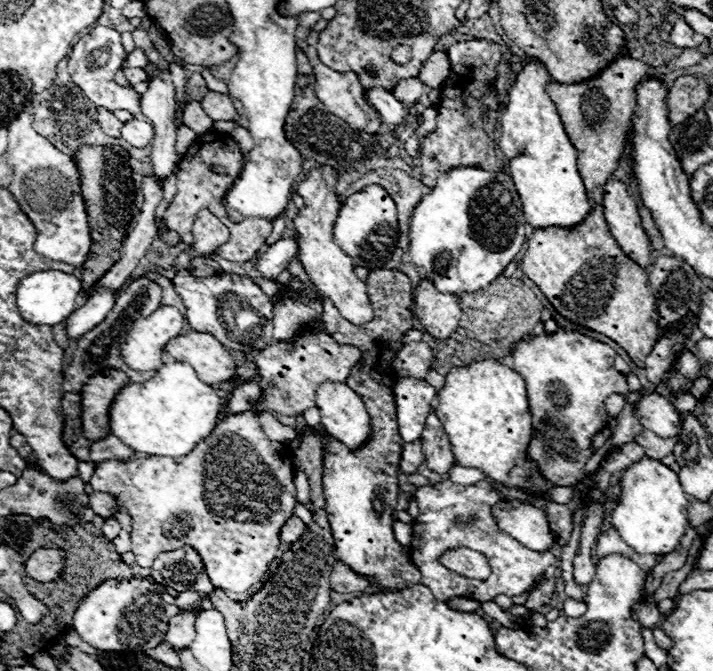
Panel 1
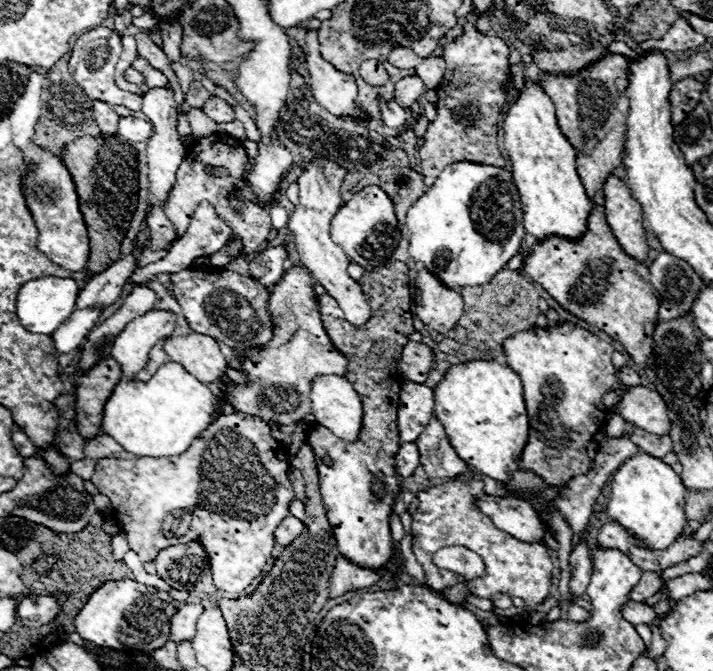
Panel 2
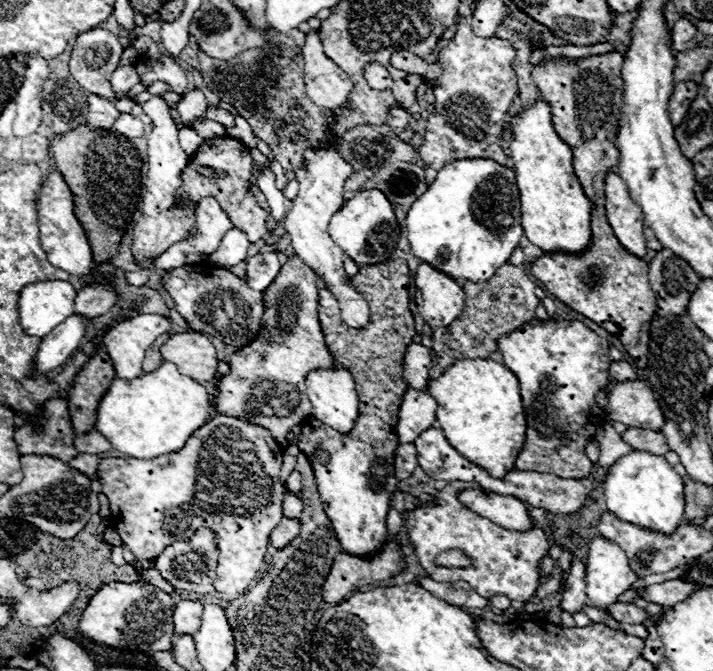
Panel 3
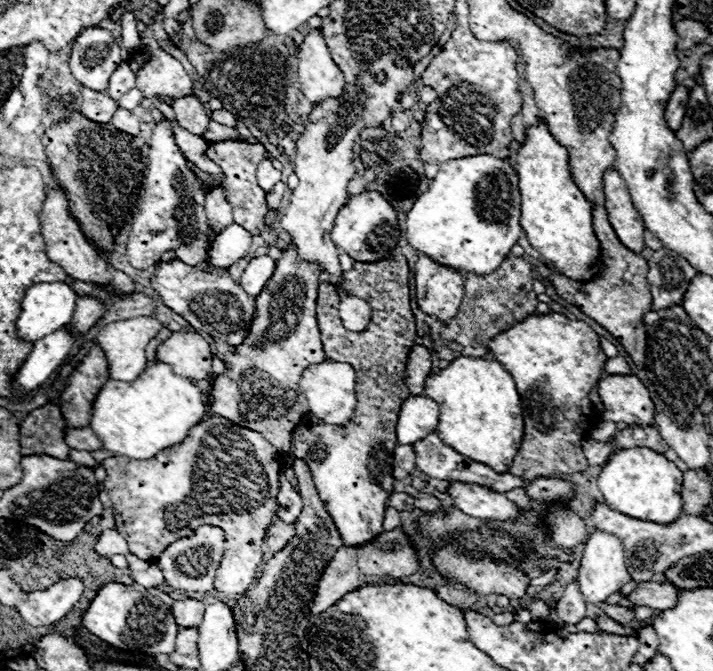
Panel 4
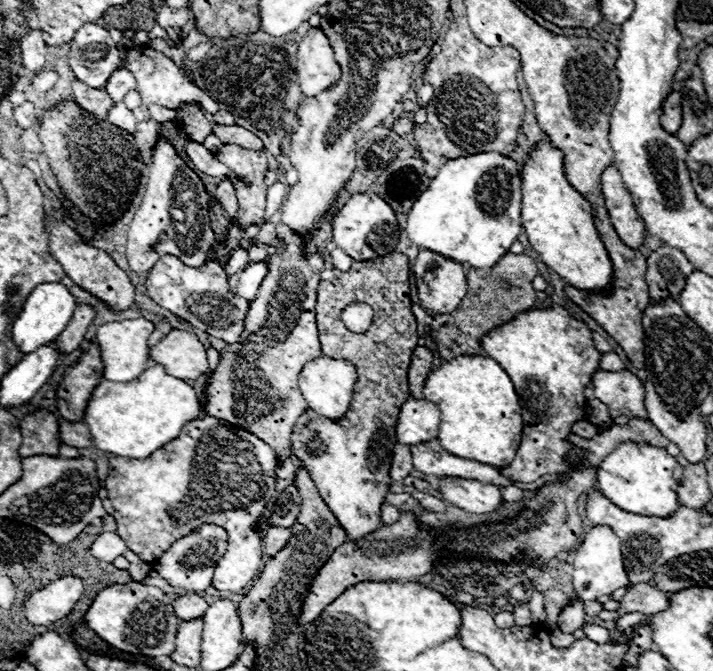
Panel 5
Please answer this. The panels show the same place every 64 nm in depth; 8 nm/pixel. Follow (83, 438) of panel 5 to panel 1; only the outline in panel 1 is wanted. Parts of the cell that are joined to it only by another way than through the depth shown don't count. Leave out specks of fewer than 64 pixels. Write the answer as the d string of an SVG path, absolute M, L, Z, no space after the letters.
M108 436L100 442L94 442L90 446L90 460L100 464L104 460L118 460L118 462L128 462L130 458L136 456L136 450L128 448L124 442L120 442L116 436Z

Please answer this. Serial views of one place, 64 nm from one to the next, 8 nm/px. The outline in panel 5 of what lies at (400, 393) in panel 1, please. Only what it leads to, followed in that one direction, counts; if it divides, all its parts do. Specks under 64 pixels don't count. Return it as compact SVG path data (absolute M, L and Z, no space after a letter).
M408 400L402 404L398 424L396 424L396 438L400 444L414 446L428 442L438 436L438 422L440 410L436 404L428 400Z

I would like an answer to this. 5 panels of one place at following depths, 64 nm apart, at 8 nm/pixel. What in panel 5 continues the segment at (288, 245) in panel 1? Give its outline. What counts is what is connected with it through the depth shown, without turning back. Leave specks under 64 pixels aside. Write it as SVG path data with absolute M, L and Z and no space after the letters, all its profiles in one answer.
M262 260L262 262L254 262L250 268L246 268L242 274L240 274L240 280L238 280L238 286L236 286L236 292L246 298L246 300L254 300L262 280L266 278L268 274L268 262Z

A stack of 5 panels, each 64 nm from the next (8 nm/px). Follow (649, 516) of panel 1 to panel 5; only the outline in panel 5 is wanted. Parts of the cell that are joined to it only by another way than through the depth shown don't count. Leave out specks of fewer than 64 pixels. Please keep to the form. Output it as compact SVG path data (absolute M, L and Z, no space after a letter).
M626 442L620 444L604 462L598 466L598 488L612 504L624 508L626 512L640 514L640 516L660 516L668 518L676 508L680 508L676 498L676 488L682 480L682 466L672 458L664 448L656 448L650 444L634 444Z

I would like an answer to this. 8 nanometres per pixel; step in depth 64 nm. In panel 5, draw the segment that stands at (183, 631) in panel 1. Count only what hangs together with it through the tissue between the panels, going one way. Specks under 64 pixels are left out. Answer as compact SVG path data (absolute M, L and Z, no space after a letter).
M190 594L190 596L180 596L178 600L174 600L172 608L178 620L196 620L204 616L208 604L198 594Z

